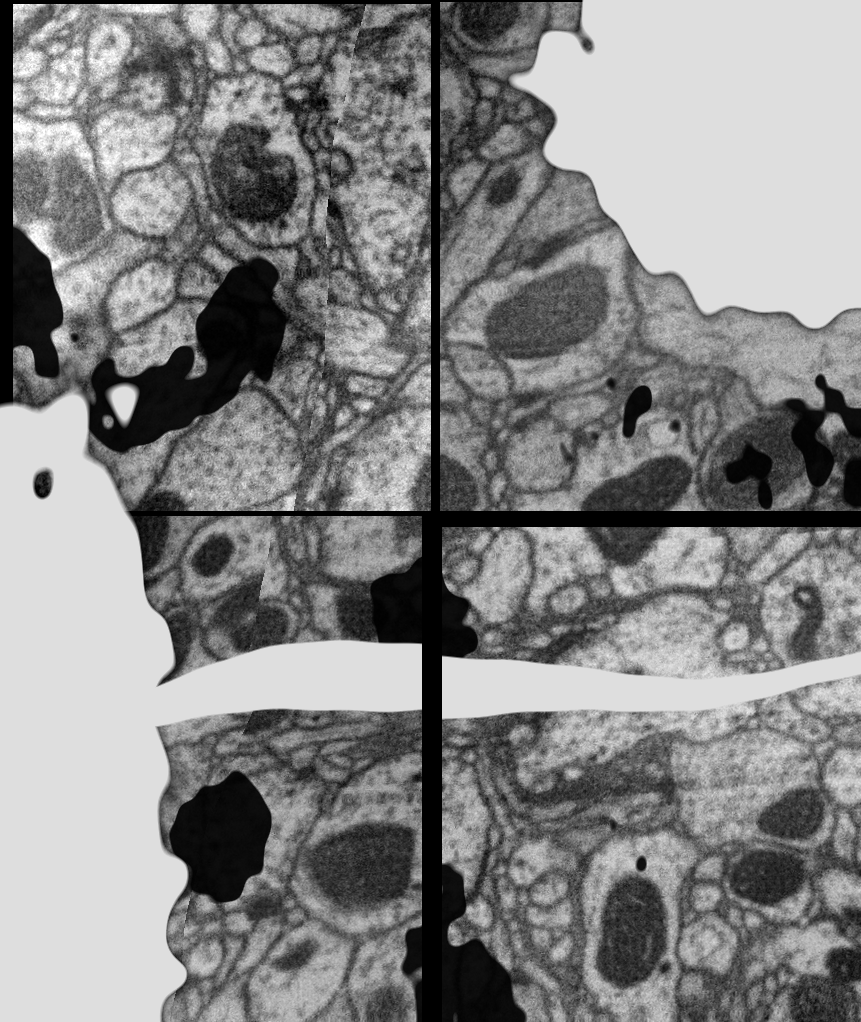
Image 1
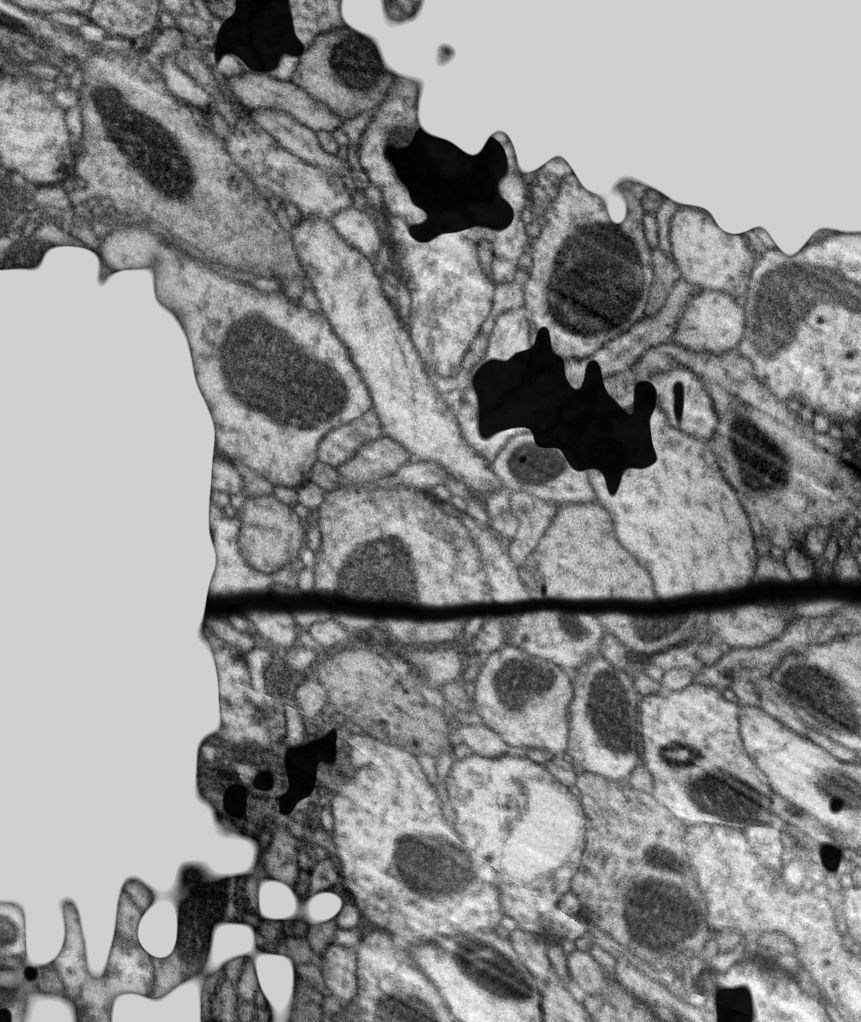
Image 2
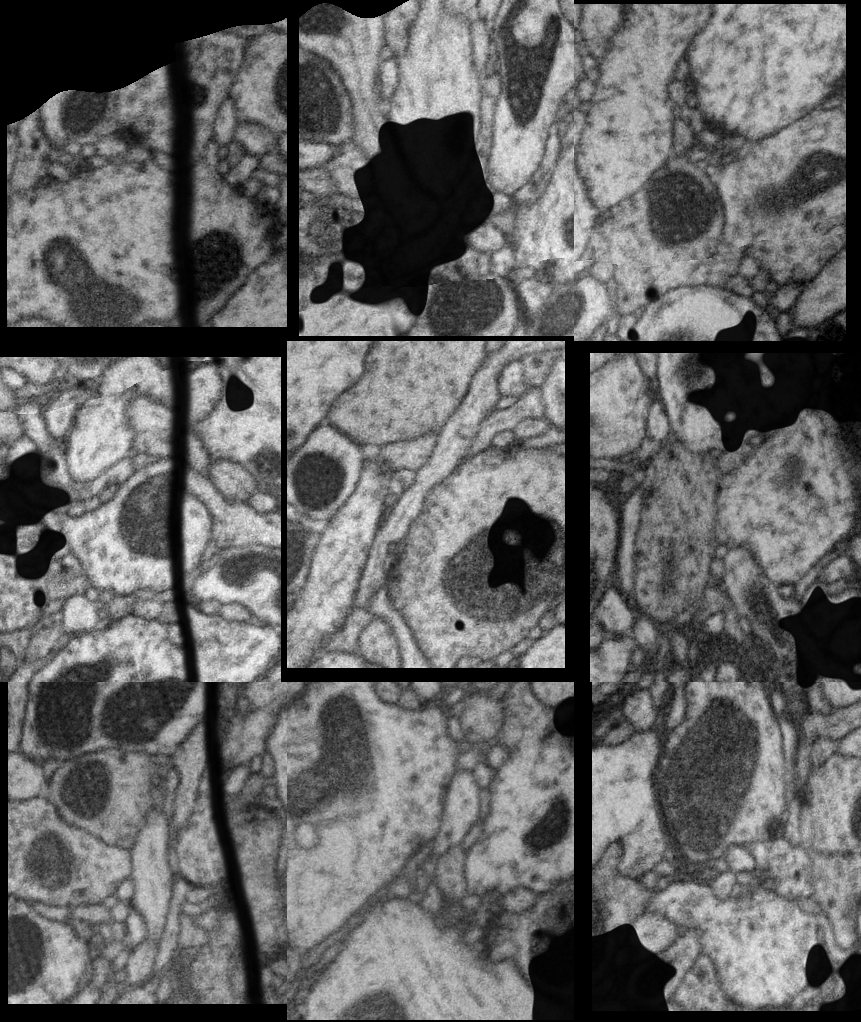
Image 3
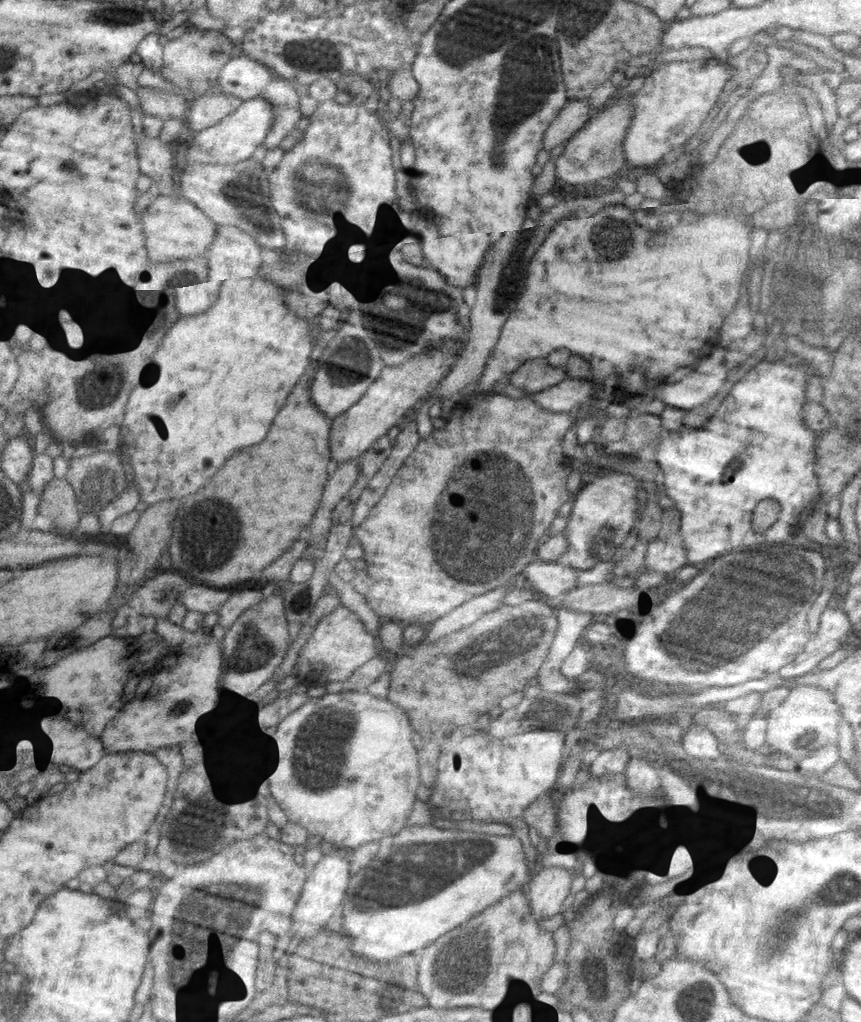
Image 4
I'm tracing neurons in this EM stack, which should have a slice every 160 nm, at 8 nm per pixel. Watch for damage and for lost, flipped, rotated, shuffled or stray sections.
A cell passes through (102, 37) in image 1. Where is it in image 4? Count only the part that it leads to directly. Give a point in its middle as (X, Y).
(243, 78)

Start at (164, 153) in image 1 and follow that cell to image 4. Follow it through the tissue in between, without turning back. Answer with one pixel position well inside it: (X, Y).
(236, 137)

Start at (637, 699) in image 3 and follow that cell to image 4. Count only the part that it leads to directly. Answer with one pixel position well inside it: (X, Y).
(665, 555)

